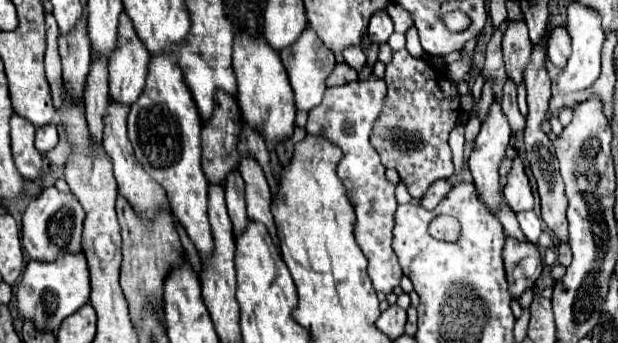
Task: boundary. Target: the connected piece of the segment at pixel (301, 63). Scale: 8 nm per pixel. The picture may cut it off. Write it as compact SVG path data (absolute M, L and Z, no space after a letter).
M306 28L306 32L298 38L298 44L292 44L290 48L286 48L286 52L280 52L280 58L282 58L282 64L288 72L292 90L294 90L296 108L308 112L314 106L318 106L324 98L324 92L326 92L326 78L330 76L330 72L336 66L334 54L322 44L322 40L318 40L314 30Z

